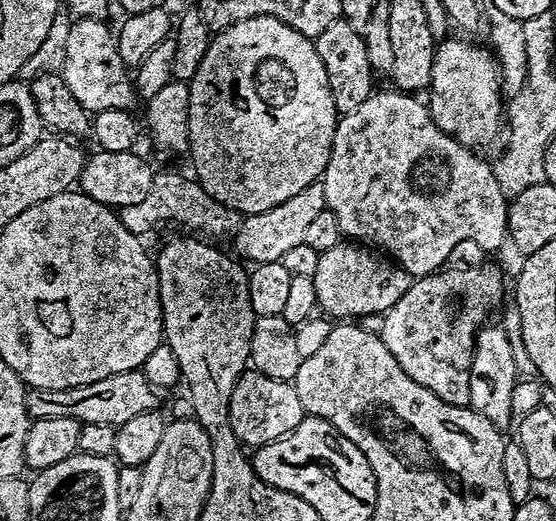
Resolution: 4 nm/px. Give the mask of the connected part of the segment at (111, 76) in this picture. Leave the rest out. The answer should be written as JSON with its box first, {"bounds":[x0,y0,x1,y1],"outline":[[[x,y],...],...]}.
{"bounds":[61,18,137,112],"outline":[[[76,18],[71,22],[67,35],[63,38],[63,70],[61,76],[73,92],[77,104],[81,104],[88,112],[97,110],[131,110],[137,102],[135,83],[129,73],[129,67],[123,63],[119,55],[119,47],[113,37],[113,30],[107,27],[108,23],[99,19]]]}

